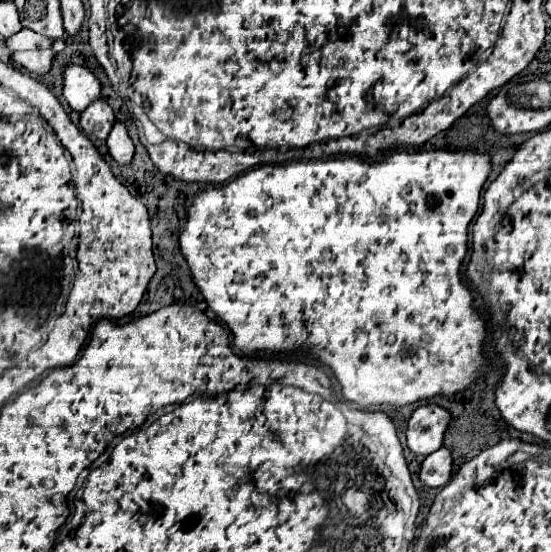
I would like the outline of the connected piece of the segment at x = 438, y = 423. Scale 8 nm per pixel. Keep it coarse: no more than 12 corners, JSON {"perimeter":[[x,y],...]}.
{"perimeter":[[432,403],[412,413],[406,443],[416,455],[440,449],[452,415]]}

